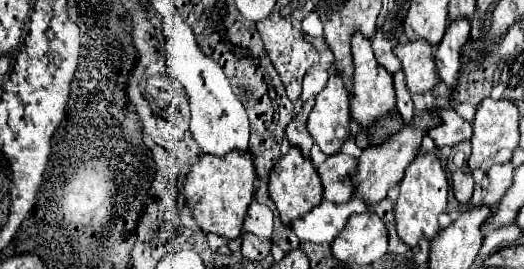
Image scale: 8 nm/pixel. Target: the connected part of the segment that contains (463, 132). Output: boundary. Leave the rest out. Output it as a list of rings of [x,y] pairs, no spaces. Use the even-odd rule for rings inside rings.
[[[439,110],[439,116],[441,124],[427,132],[437,148],[455,146],[463,140],[471,140],[471,124],[463,120],[455,110]]]

